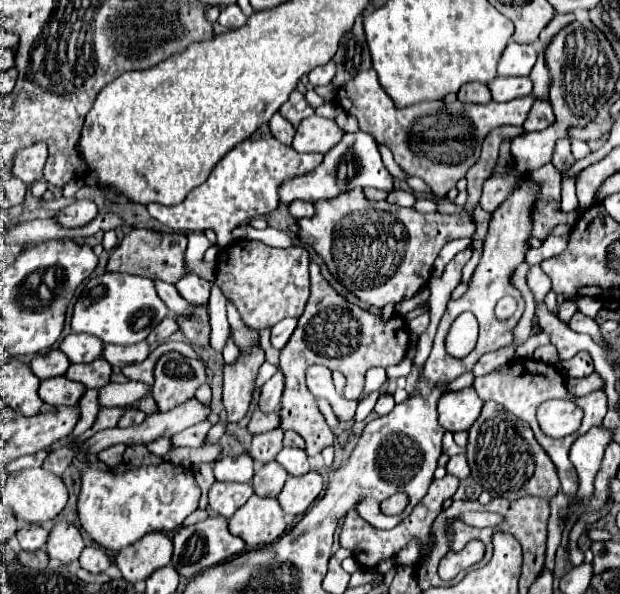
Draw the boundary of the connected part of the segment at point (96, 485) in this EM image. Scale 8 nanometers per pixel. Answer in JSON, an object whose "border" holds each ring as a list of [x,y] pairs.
{"border":[[[165,461],[159,465],[143,465],[121,475],[91,465],[83,469],[81,477],[83,485],[77,501],[81,525],[93,541],[111,551],[121,551],[151,531],[169,533],[177,529],[197,509],[201,495],[191,469]]]}

